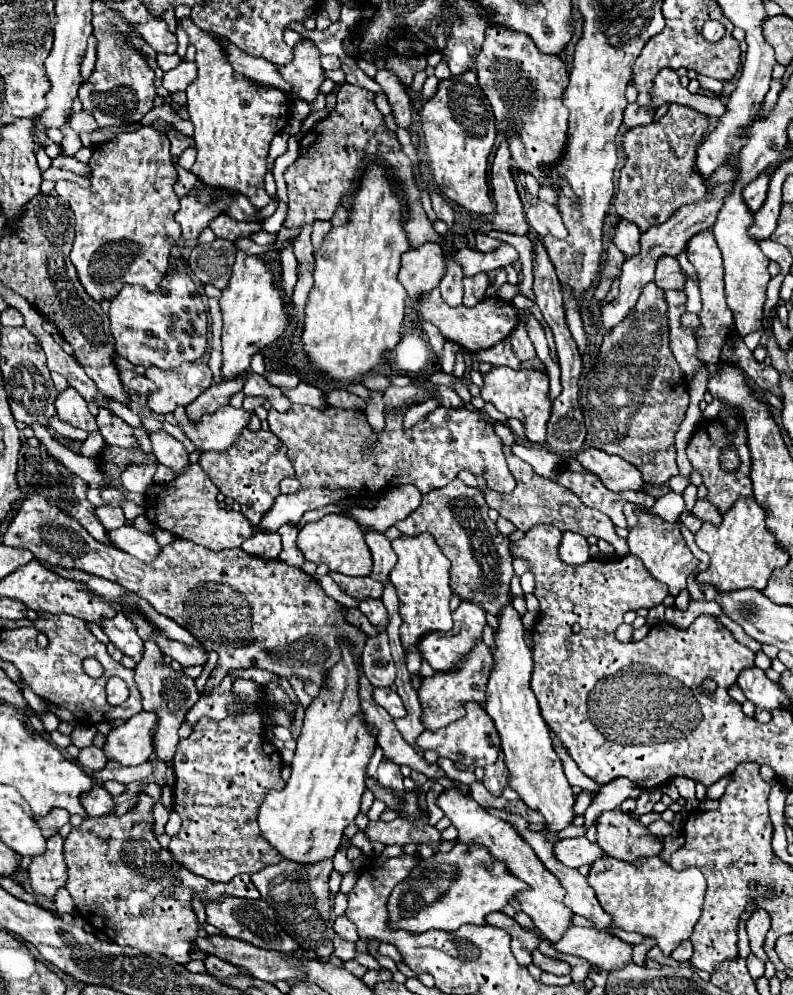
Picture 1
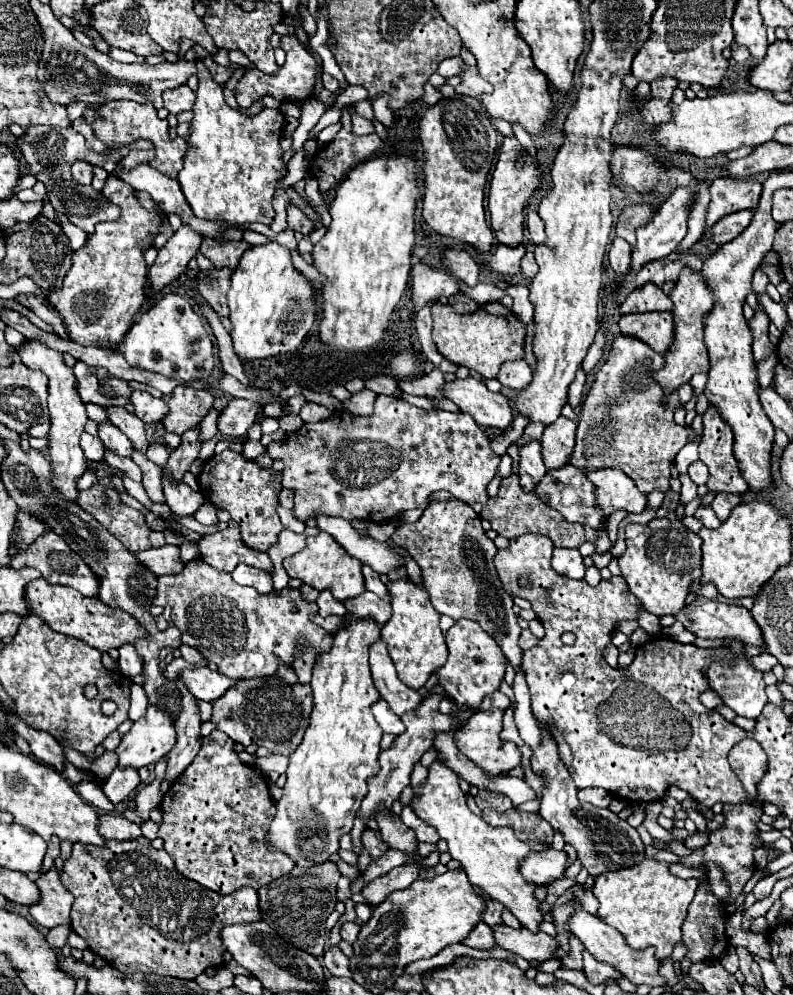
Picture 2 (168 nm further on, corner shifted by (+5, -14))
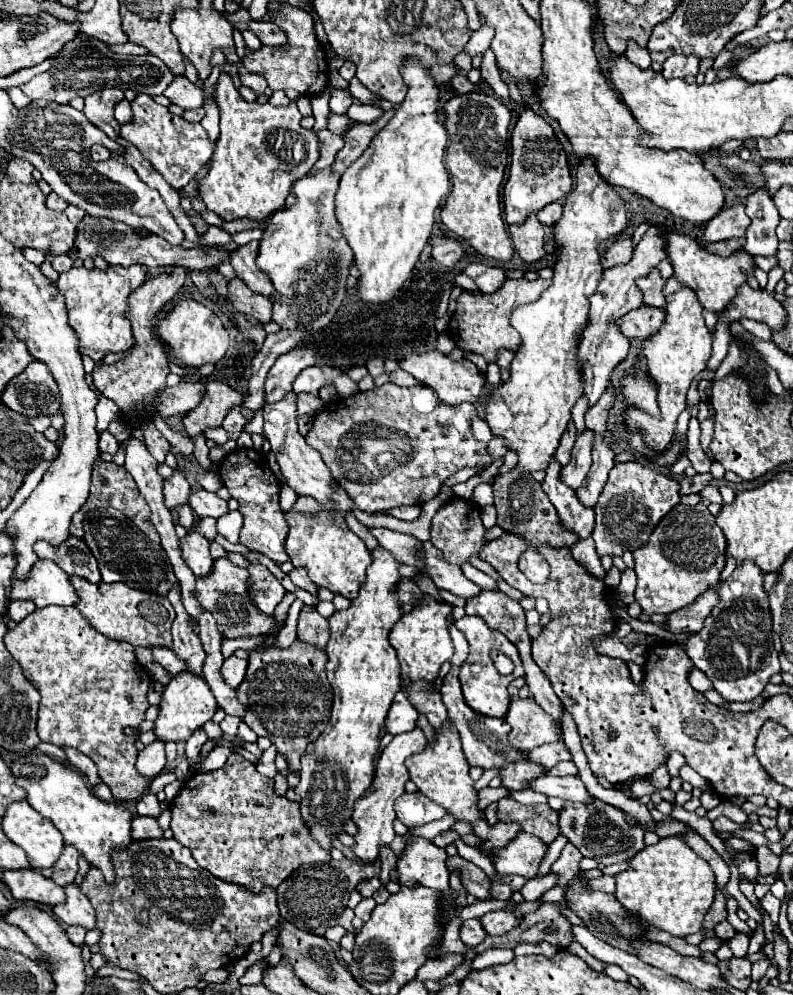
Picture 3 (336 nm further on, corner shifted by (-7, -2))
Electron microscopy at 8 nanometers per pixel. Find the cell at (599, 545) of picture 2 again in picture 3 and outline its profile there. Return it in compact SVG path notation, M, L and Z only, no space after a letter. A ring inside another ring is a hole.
M617 462L609 472L603 494L595 506L597 524L591 534L599 556L621 556L625 550L643 546L659 520L679 502L679 482L651 466L639 462Z

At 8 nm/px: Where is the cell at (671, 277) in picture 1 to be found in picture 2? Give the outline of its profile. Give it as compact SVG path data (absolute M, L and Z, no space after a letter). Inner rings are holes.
M647 282L641 288L635 288L625 302L619 306L621 314L631 314L631 312L669 312L673 306L669 302L667 294L655 286L653 282Z

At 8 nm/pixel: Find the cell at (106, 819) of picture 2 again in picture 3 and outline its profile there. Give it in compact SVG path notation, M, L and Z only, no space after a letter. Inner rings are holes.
M133 816L133 838L141 840L141 838L161 838L163 830L159 828L157 820L151 816Z

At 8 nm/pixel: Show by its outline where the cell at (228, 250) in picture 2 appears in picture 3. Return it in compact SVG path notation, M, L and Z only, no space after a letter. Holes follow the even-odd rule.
M249 242L245 246L239 246L237 250L231 252L229 262L235 268L235 272L239 274L239 278L243 278L251 290L261 292L263 296L271 298L275 294L275 290L273 290L273 284L269 282L269 278L265 274L261 274L255 264L257 250L259 250L259 242Z

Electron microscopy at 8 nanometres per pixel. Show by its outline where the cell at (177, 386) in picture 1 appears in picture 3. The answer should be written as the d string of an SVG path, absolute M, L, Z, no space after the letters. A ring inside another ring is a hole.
M207 380L207 382L203 382L203 386L205 386L205 394L203 394L199 406L189 410L183 418L183 426L189 436L197 436L197 434L205 432L207 428L221 426L227 410L233 404L243 402L243 396L223 382Z

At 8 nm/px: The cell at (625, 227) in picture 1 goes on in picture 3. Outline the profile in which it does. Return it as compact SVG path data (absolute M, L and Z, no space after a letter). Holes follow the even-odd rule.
M623 238L623 240L615 242L601 260L603 268L611 268L611 266L617 266L617 264L629 262L629 258L633 256L633 250L635 250L633 248L633 238Z

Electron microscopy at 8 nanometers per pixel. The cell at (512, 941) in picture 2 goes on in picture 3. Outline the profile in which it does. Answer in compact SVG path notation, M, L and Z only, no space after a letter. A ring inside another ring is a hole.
M495 910L495 912L487 912L485 916L481 916L481 922L489 936L501 936L517 928L523 922L523 918L517 918L515 912L511 910Z

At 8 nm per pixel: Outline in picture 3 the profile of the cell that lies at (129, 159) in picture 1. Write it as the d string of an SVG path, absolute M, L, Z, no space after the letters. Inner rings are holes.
M73 266L59 274L57 288L65 296L65 308L71 328L79 334L79 352L91 356L95 362L107 352L123 352L133 344L133 330L129 326L129 296L147 278L145 266L107 266L105 270Z

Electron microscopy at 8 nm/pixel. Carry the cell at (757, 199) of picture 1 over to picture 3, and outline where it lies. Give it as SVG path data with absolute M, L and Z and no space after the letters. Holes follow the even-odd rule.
M735 204L727 210L721 210L713 220L705 226L705 242L717 242L727 238L741 238L745 236L751 218L745 214L745 204Z

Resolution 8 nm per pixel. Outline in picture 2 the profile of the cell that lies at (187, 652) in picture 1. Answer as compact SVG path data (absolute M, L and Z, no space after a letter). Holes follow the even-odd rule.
M209 668L185 670L185 672L181 672L179 678L185 678L185 682L189 682L191 694L205 702L213 702L213 700L221 698L229 690L229 686L233 686L231 678L223 676L221 672L213 672Z

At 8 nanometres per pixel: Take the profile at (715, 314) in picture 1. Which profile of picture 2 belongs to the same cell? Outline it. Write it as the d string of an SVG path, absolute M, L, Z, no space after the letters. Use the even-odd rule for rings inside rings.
M683 268L679 282L669 292L669 298L673 300L673 310L671 312L673 312L673 320L675 320L673 342L671 342L669 350L663 354L665 366L661 366L653 374L653 378L657 380L657 384L663 388L665 396L669 396L673 390L677 390L681 384L689 382L693 374L709 370L709 358L707 358L707 350L705 350L705 344L703 344L701 318L713 306L713 298L711 298L711 290L709 290L707 282L699 276L699 272L693 272L689 268Z

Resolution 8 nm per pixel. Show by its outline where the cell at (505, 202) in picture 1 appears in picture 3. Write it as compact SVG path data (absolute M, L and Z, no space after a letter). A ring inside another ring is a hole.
M525 108L511 132L511 168L509 180L503 188L503 204L505 204L505 220L509 224L521 224L529 214L539 212L543 206L557 202L571 192L571 174L567 166L567 156L557 140L553 128L531 108Z

